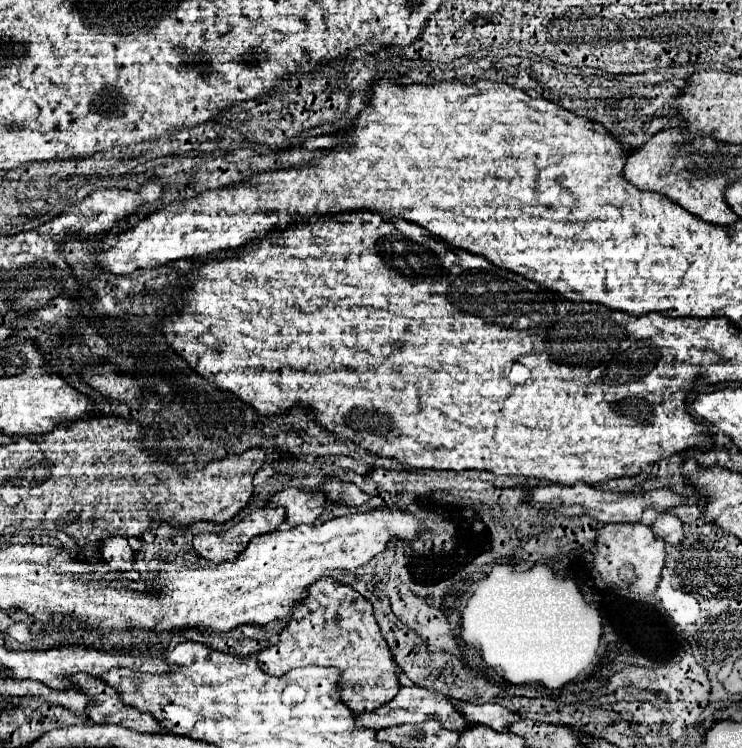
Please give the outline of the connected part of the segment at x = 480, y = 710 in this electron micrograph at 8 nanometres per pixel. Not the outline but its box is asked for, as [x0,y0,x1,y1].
[455,702,515,732]

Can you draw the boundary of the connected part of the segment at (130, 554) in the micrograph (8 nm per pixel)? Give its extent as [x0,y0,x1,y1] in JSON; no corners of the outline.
[101,536,135,572]

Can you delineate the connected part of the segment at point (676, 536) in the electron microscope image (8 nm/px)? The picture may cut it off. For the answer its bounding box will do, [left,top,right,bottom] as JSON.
[651,512,683,544]

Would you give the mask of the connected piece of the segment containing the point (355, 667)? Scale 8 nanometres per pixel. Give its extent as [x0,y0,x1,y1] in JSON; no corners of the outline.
[257,578,399,712]

